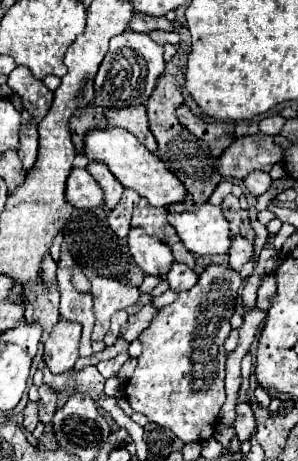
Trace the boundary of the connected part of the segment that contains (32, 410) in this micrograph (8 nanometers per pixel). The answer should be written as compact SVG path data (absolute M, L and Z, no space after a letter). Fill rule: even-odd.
M28 401L26 411L24 411L24 427L28 431L34 431L34 427L38 425L38 403Z

